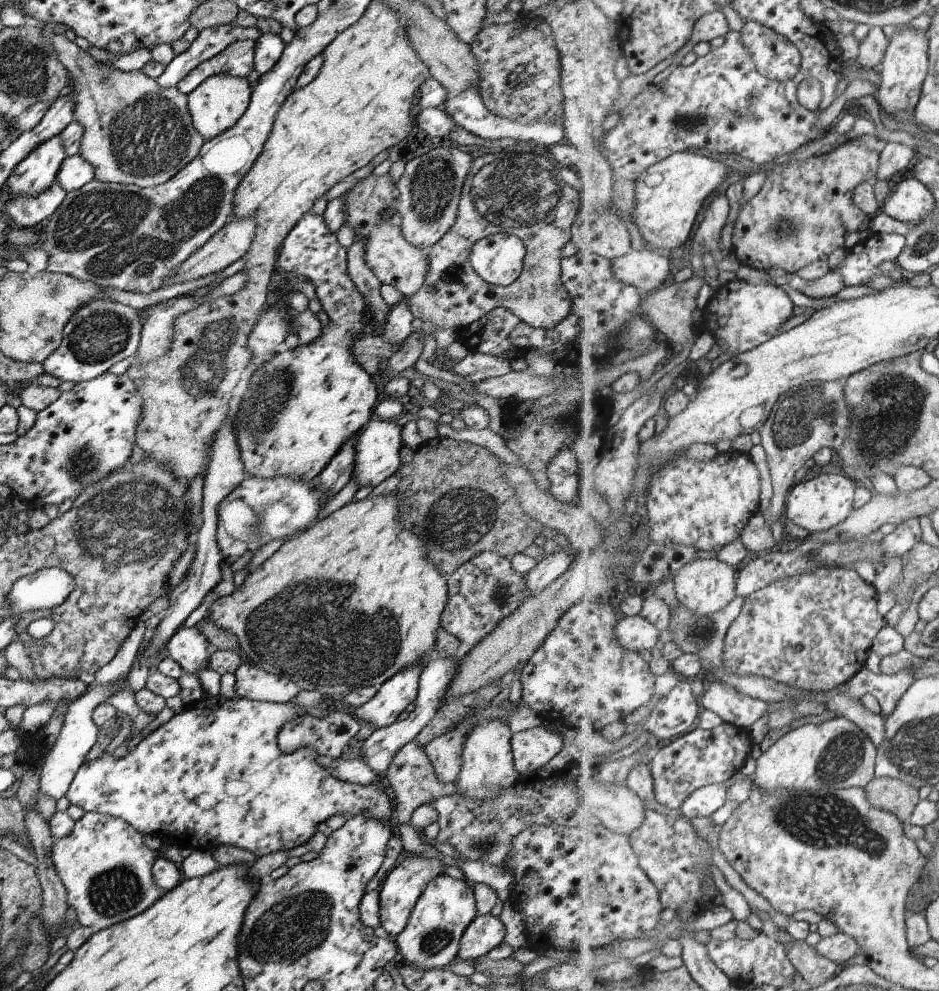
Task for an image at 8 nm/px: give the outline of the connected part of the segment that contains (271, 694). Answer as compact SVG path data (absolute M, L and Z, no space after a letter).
M243 663L234 670L234 692L252 701L287 703L300 690L287 677L267 674L259 667Z

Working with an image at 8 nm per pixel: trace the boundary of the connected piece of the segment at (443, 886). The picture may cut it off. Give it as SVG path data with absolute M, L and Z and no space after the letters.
M445 873L434 876L423 887L403 930L391 937L398 950L399 963L407 963L417 970L429 970L447 967L456 958L461 933L476 915L471 889L463 879L451 878Z

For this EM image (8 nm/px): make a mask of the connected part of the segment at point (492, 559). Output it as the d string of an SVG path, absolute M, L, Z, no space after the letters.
M483 551L446 576L447 600L440 614L440 626L464 645L475 646L509 616L528 596L524 576L511 565L509 557Z

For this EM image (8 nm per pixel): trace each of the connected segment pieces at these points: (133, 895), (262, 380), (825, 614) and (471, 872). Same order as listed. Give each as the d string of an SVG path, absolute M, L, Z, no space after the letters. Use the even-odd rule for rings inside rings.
M84 811L66 837L52 841L49 858L65 889L66 905L76 914L76 924L94 931L130 919L149 908L162 895L150 871L155 859L153 850L143 845L140 834L122 818Z
M311 210L293 225L278 248L277 264L290 275L304 276L313 284L314 295L329 323L320 330L317 340L311 344L296 346L293 350L277 353L270 361L252 372L247 387L237 404L232 425L246 476L260 479L285 477L299 481L313 480L337 454L341 445L357 436L366 422L374 418L373 406L377 389L371 383L371 375L377 372L381 358L389 358L399 345L386 343L368 329L370 315L357 287L346 272L346 249L341 248L325 226L322 215L313 216ZM355 334L364 334L355 338Z
M821 568L803 576L783 578L747 596L741 614L729 626L725 636L723 664L725 670L739 676L761 676L773 678L781 684L789 684L794 691L828 691L849 682L865 668L865 662L872 650L873 640L884 628L884 617L877 610L877 590L865 582L855 570Z
M480 860L465 861L457 864L464 878L473 883L483 883L495 891L496 897L505 902L513 888L512 874L506 866L496 867Z

